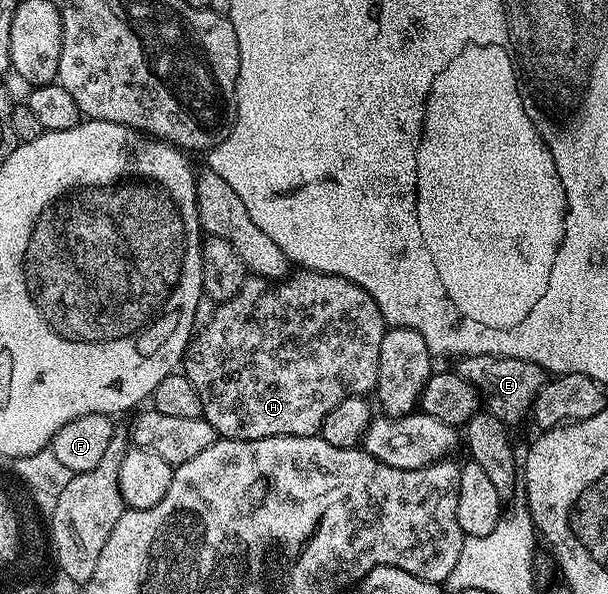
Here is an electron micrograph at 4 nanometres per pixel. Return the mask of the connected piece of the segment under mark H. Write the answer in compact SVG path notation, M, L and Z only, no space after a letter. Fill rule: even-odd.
M305 269L295 270L281 281L267 281L257 277L247 278L246 283L227 303L219 303L213 308L210 320L201 324L200 330L191 338L184 356L184 373L192 385L196 385L196 393L200 393L202 418L218 431L223 439L263 439L277 435L318 435L322 429L324 417L353 395L369 396L378 386L378 358L380 357L380 341L386 336L388 325L380 313L380 309L368 292L360 289L352 281L335 275L325 275L319 271Z

